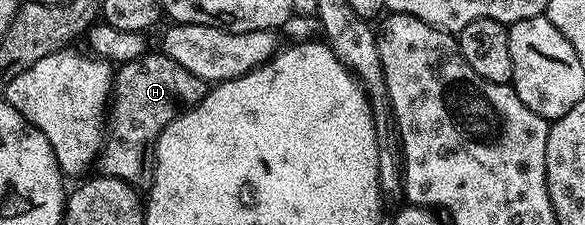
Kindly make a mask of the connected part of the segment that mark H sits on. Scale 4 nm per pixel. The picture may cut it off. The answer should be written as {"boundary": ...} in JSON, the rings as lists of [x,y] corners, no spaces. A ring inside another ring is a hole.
{"boundary":[[[146,52],[140,58],[122,63],[114,71],[109,109],[105,115],[105,137],[103,148],[99,151],[97,166],[104,175],[119,177],[132,186],[139,188],[145,180],[150,179],[153,170],[149,163],[153,158],[153,144],[159,139],[159,133],[171,123],[178,114],[195,105],[203,99],[205,84],[193,72],[177,64],[161,52]]]}

